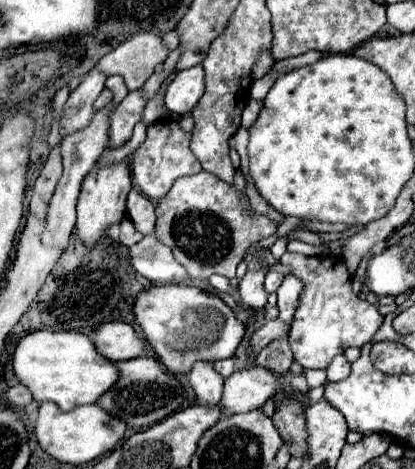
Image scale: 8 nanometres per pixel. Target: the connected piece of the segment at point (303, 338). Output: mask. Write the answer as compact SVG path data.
M283 254L279 262L291 266L293 276L303 282L299 308L289 332L289 346L297 364L301 364L305 370L325 370L337 354L343 354L351 346L361 348L373 340L375 332L383 324L383 316L375 304L369 304L367 300L361 300L353 294L351 274L341 258Z

